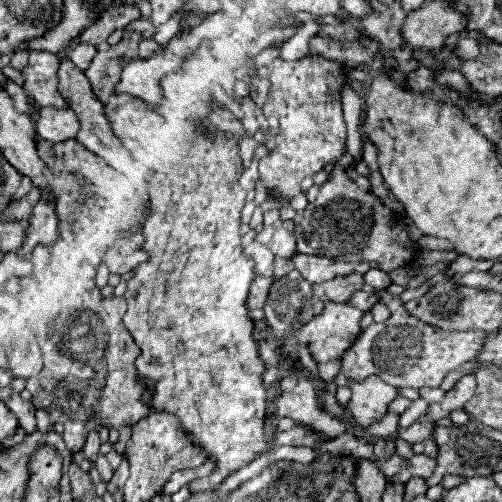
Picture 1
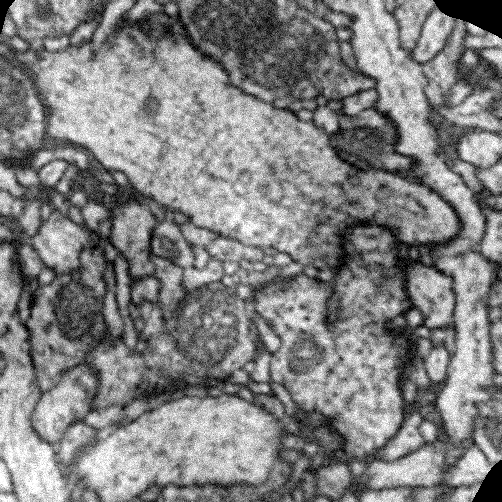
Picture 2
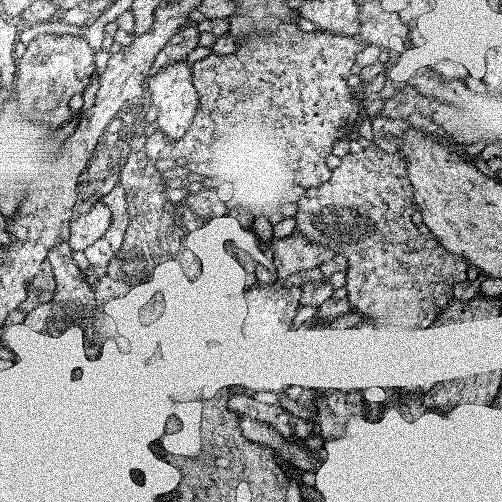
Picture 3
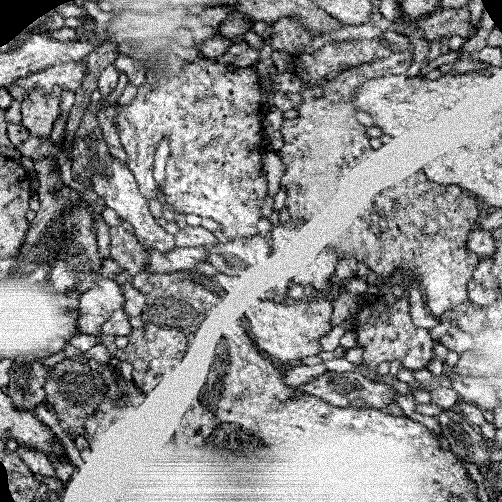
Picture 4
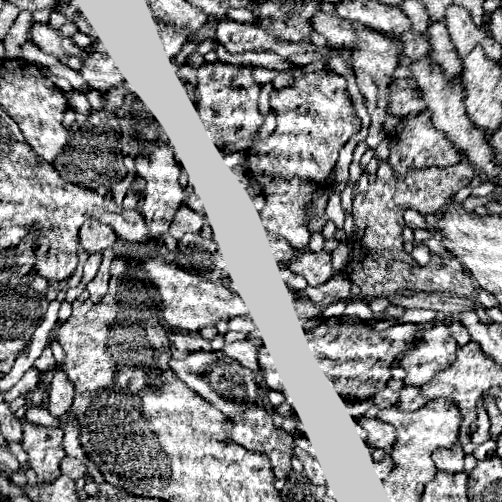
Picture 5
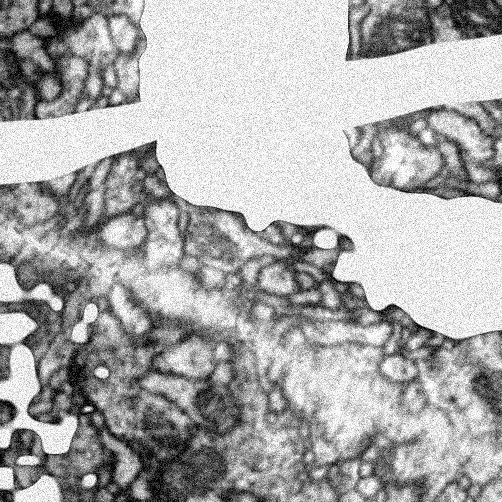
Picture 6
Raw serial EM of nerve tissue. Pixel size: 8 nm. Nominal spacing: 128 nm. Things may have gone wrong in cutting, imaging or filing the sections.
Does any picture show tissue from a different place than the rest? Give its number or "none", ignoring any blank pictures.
none

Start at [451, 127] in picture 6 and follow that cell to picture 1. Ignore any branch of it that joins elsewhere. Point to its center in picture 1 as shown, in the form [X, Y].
[427, 28]

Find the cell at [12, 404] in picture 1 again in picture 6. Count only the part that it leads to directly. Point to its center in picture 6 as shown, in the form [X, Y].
[74, 452]

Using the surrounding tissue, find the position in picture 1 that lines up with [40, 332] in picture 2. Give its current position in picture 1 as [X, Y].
[433, 366]

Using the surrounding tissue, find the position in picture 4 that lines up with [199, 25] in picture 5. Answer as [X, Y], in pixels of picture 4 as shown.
[70, 77]

